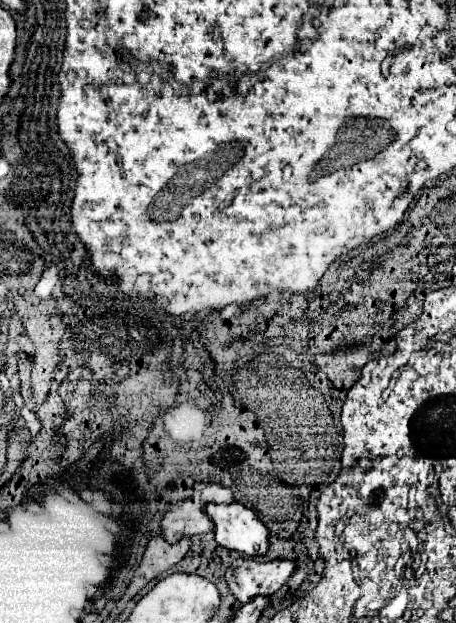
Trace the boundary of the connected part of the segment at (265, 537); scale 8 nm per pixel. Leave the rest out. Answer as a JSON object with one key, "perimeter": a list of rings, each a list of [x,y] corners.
{"perimeter":[[[239,502],[207,504],[205,512],[215,524],[217,544],[245,556],[265,556],[269,552],[269,530],[253,510]]]}

